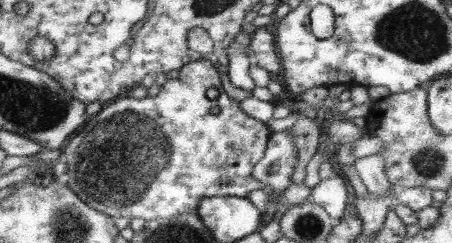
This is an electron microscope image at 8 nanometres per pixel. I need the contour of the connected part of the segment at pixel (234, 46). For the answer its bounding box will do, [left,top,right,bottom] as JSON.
[227,31,256,91]

